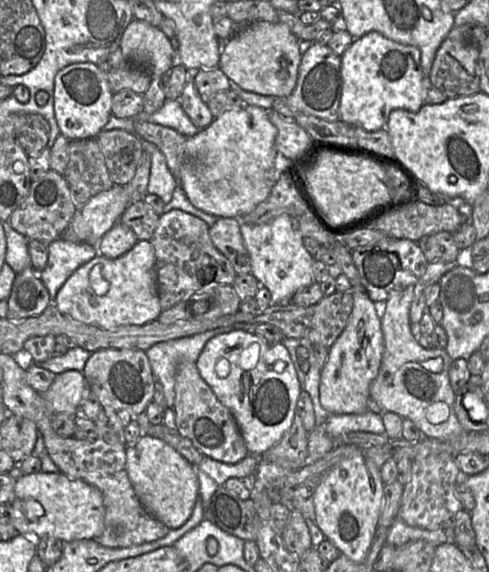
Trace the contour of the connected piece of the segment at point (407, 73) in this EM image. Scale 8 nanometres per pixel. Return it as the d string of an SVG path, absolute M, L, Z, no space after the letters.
M377 31L354 38L341 56L341 77L340 121L367 131L385 128L394 109L419 111L432 87L422 71L420 50L394 42Z

